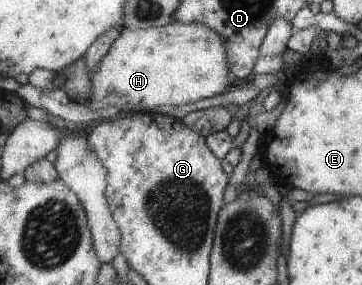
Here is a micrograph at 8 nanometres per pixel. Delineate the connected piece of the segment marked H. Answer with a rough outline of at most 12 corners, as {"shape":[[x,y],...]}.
{"shape":[[122,28],[91,106],[185,105],[230,89],[224,37]]}

